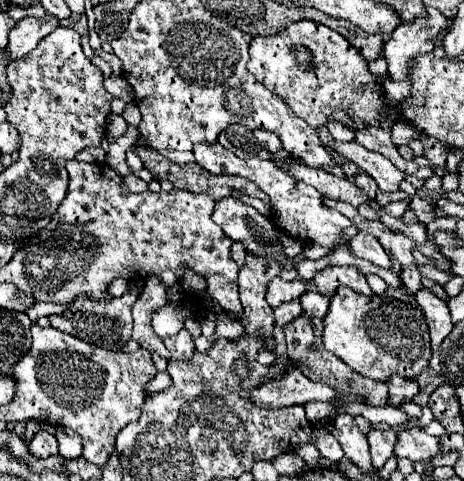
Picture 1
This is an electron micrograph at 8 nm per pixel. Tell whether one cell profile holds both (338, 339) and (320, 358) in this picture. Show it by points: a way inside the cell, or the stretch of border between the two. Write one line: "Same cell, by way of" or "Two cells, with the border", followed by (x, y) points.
Two cells, with the border (323, 319), (324, 330), (322, 339), (324, 347), (337, 358), (340, 358), (349, 368), (355, 370), (355, 372), (375, 380)

